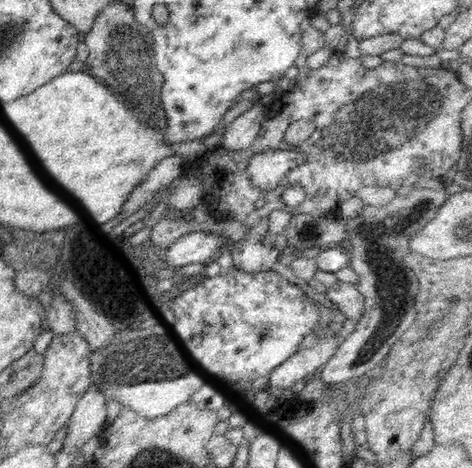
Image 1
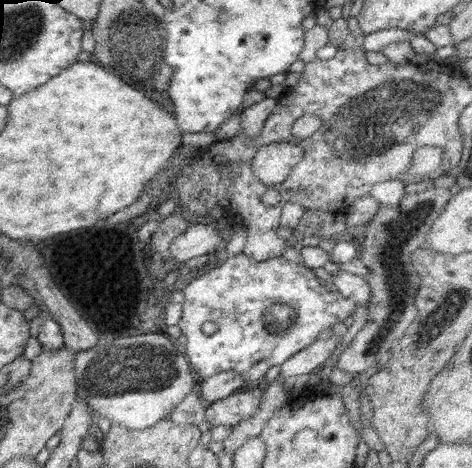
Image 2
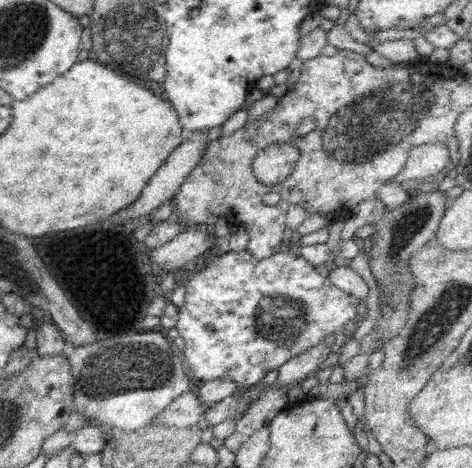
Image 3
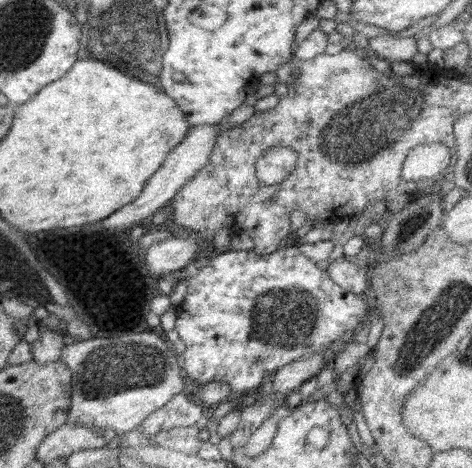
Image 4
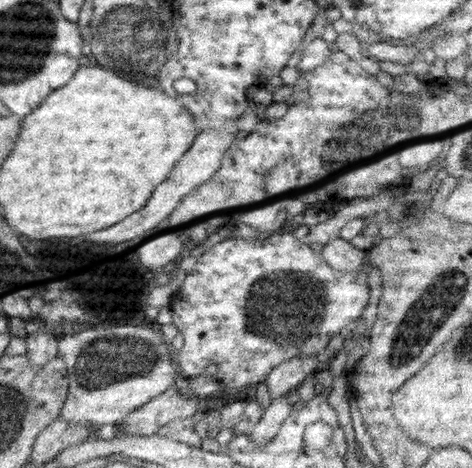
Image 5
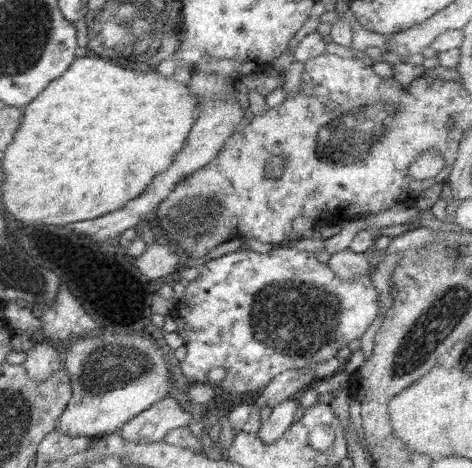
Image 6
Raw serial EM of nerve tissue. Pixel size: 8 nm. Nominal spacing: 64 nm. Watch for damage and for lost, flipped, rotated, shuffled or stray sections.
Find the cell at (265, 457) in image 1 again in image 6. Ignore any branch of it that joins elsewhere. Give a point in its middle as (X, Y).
(282, 417)

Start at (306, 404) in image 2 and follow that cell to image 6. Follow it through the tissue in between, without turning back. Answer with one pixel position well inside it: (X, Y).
(289, 462)

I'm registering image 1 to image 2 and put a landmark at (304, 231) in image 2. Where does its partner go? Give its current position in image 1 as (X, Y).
(295, 239)

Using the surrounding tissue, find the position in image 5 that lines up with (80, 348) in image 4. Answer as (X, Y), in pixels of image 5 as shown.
(77, 340)

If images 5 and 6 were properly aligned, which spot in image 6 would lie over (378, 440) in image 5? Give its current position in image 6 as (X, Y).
(380, 445)

